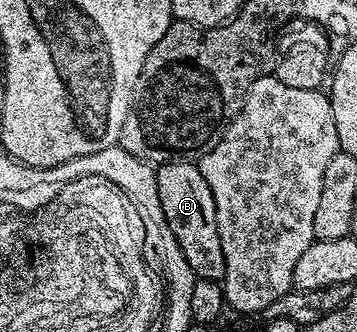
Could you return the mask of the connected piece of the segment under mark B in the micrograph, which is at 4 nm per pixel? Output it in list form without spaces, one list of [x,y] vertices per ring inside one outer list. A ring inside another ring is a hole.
[[[172,162],[156,171],[157,190],[161,194],[161,210],[165,210],[165,222],[173,230],[173,238],[185,254],[185,262],[200,280],[222,281],[225,274],[225,254],[221,250],[221,234],[217,234],[217,210],[209,182],[201,174],[198,163]]]

